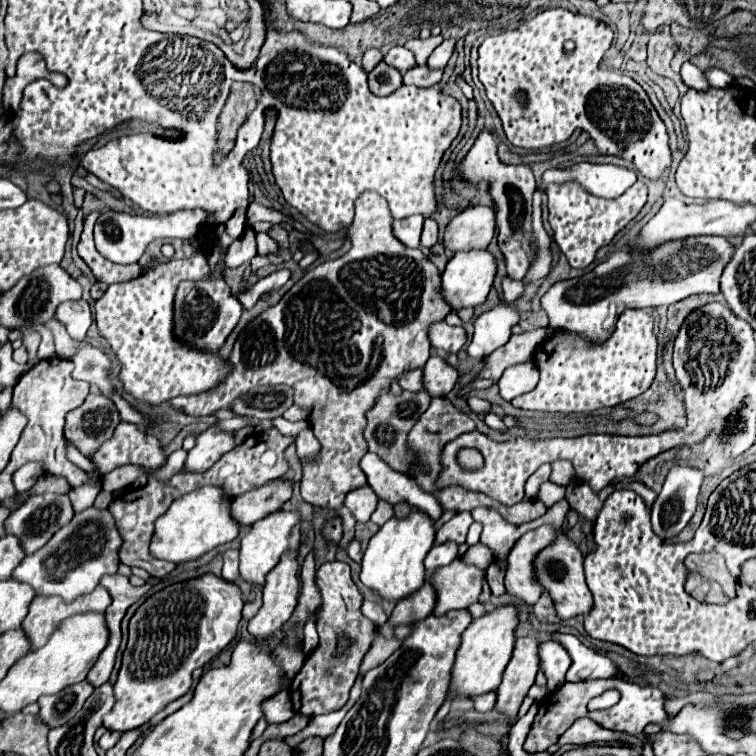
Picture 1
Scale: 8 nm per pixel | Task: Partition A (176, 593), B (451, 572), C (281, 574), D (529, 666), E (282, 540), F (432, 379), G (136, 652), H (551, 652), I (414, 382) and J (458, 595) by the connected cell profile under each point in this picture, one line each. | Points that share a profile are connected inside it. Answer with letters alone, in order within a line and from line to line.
A G
B J
C
D
E
F
H
I

